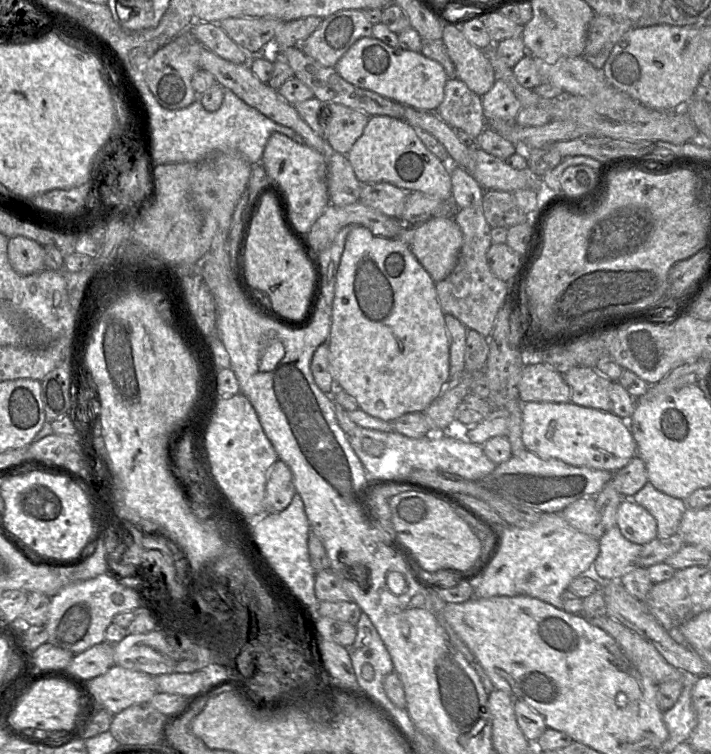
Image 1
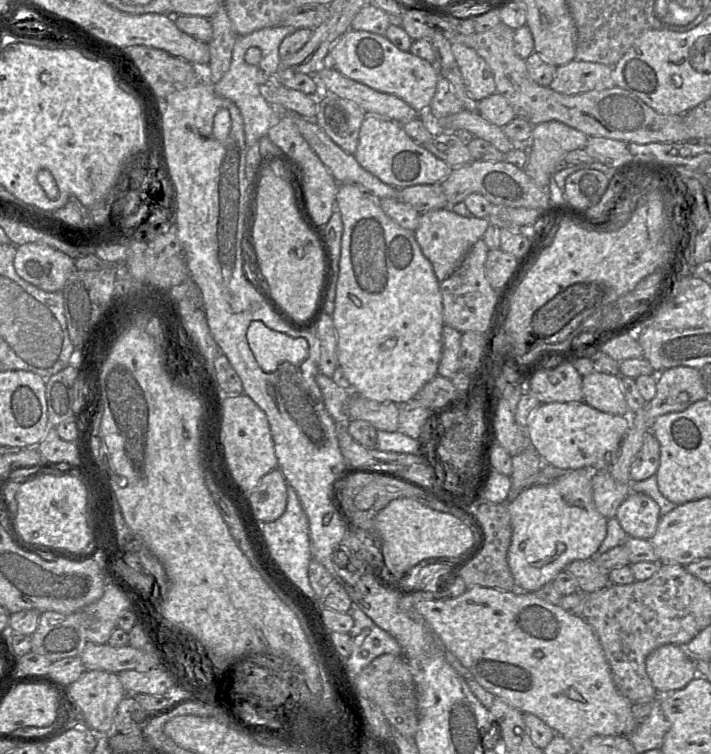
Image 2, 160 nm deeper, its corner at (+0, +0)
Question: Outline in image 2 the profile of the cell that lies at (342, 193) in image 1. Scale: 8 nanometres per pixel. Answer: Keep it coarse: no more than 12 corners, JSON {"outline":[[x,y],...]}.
{"outline":[[339,183],[338,366],[406,403],[437,375],[440,283],[414,232]]}

